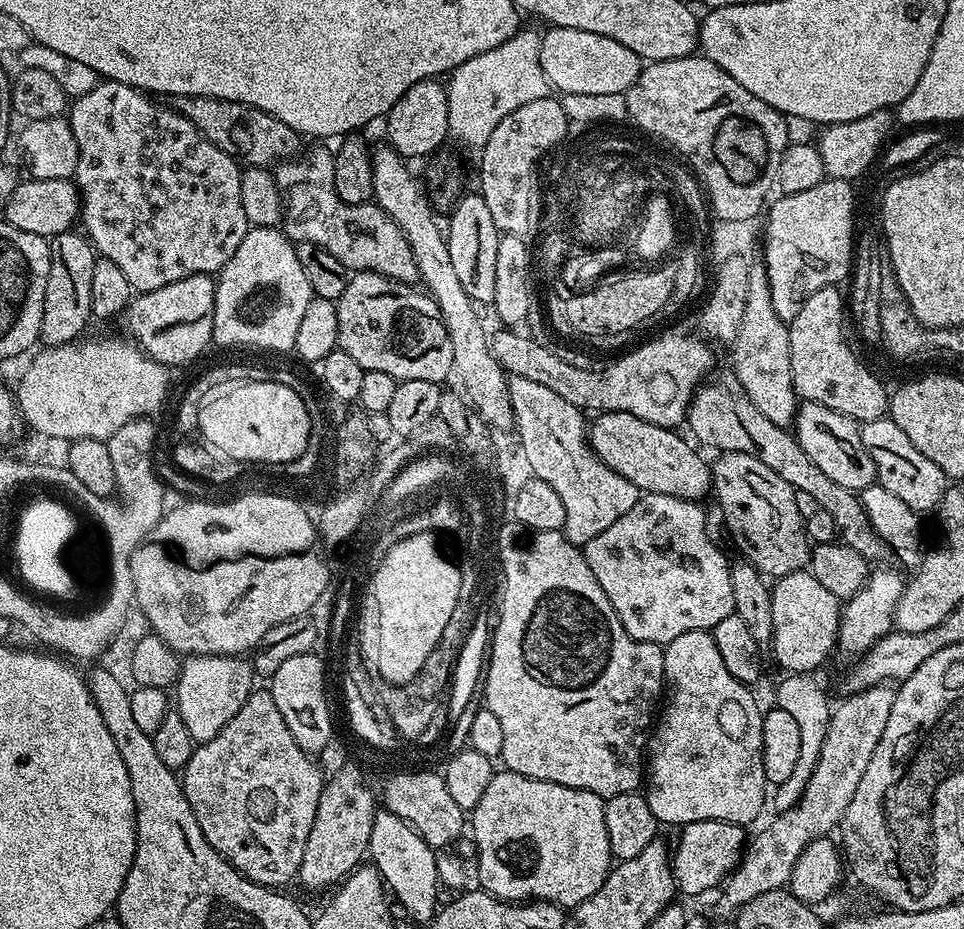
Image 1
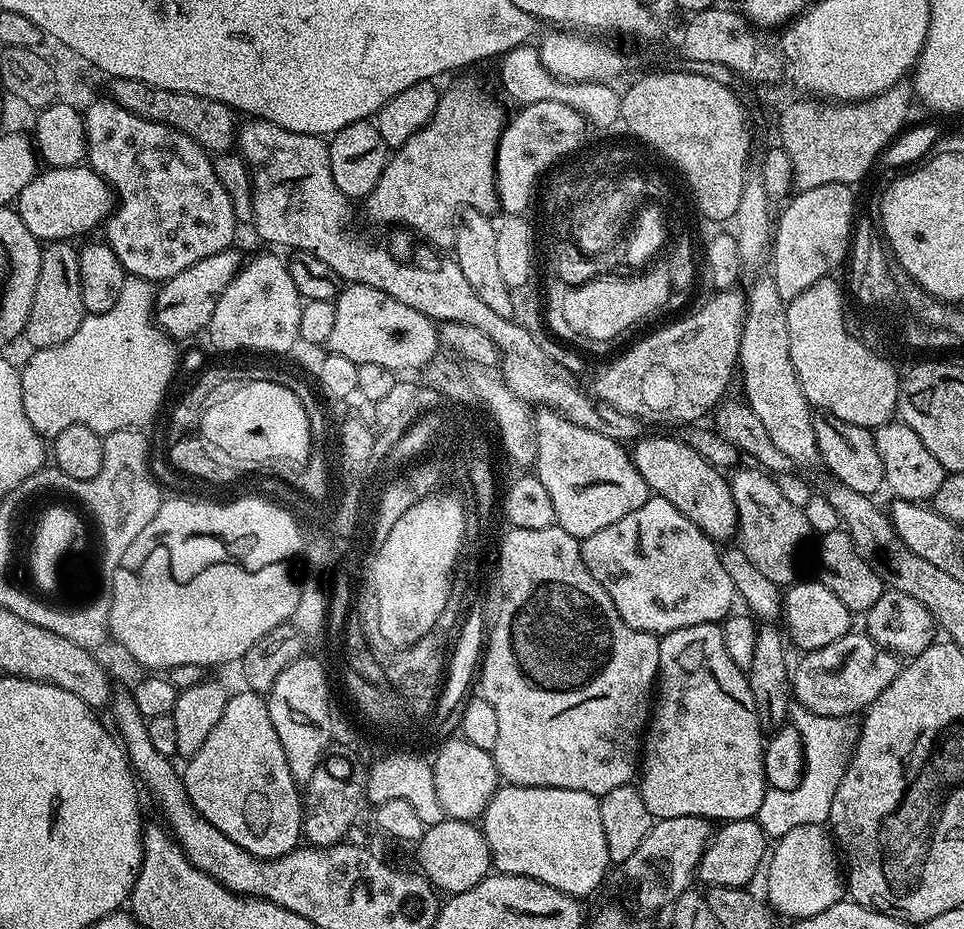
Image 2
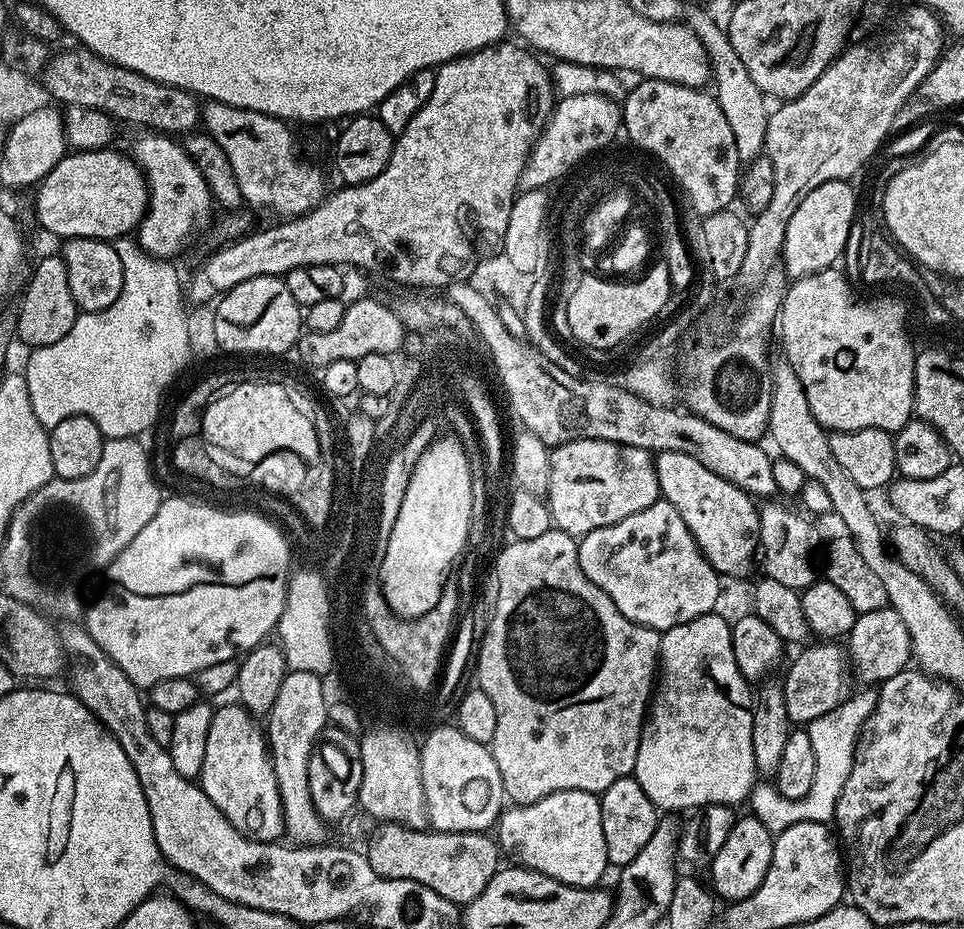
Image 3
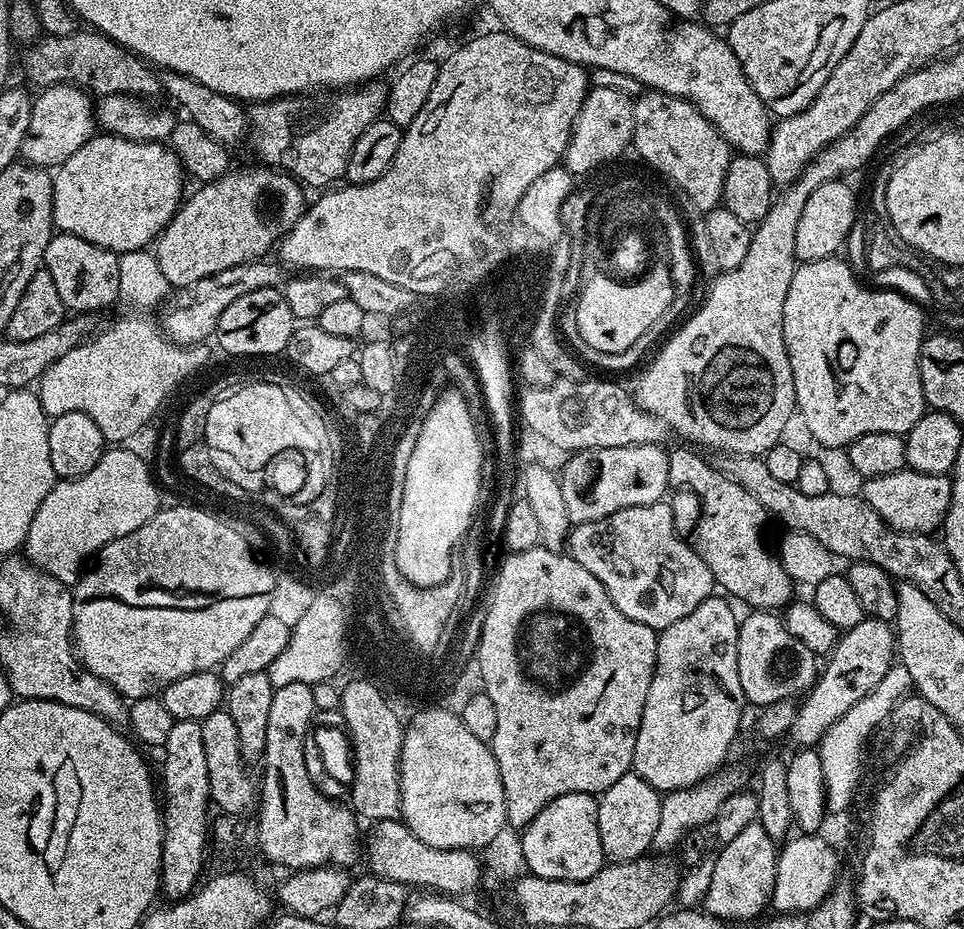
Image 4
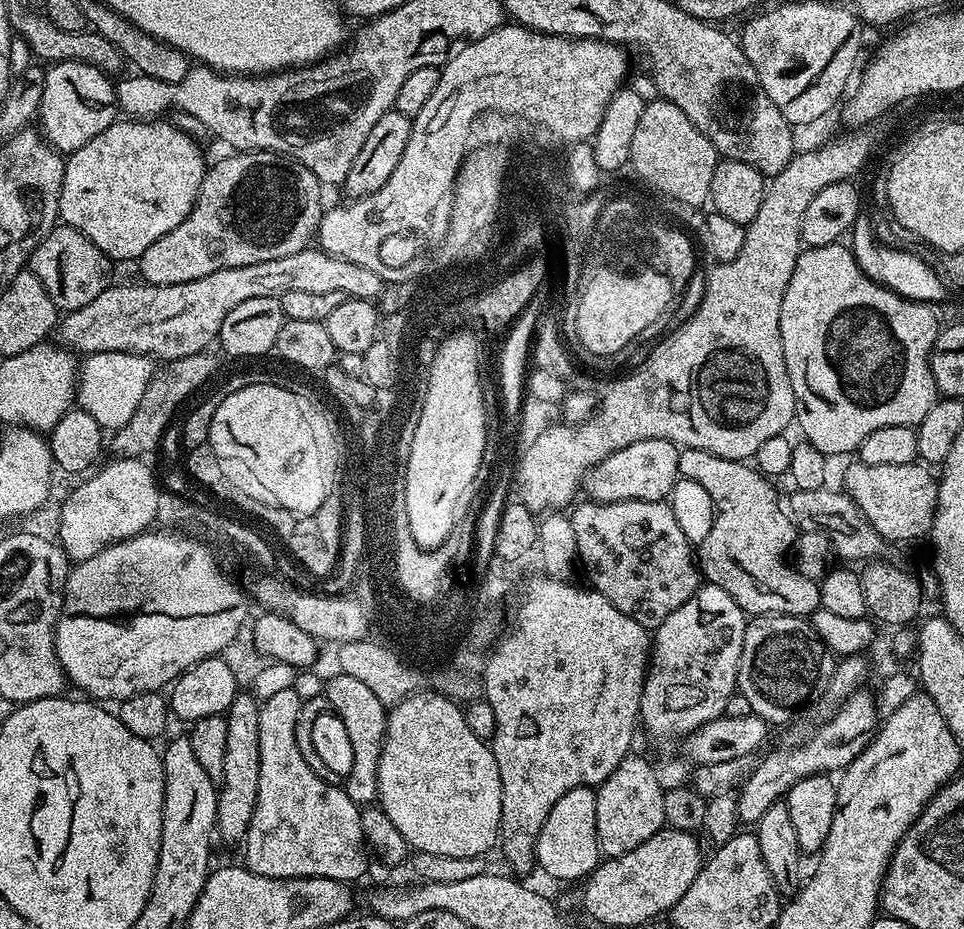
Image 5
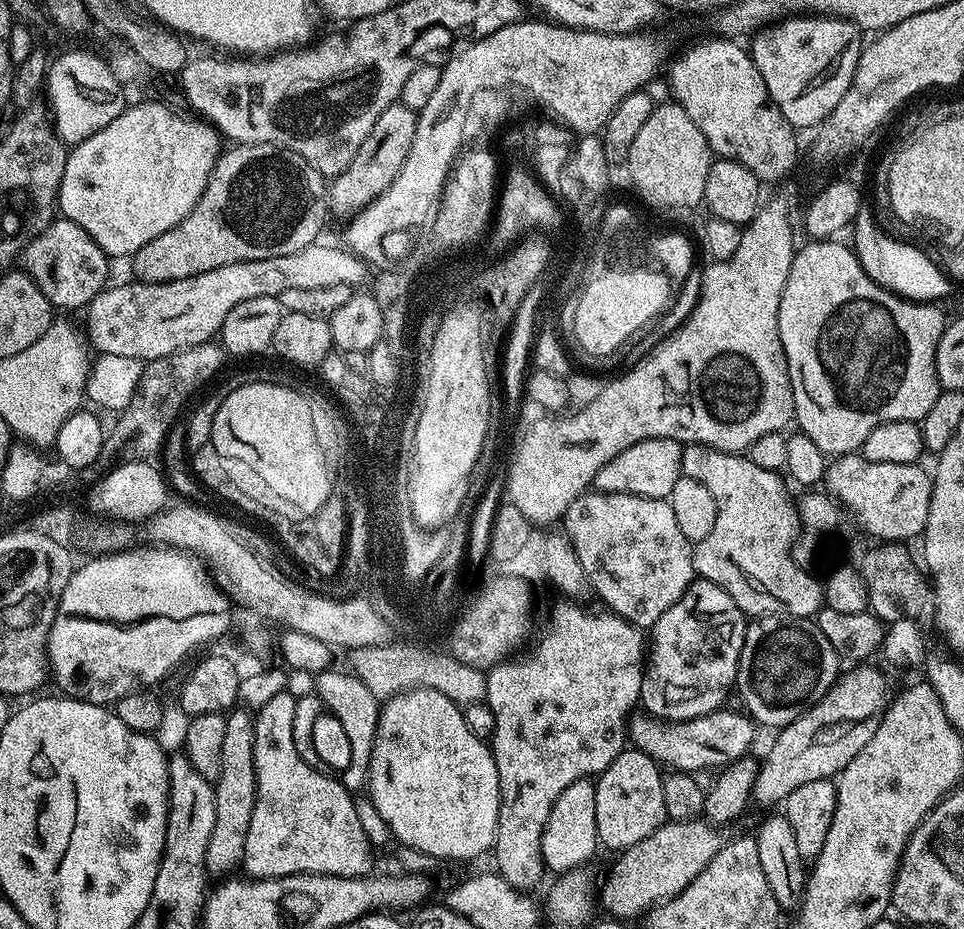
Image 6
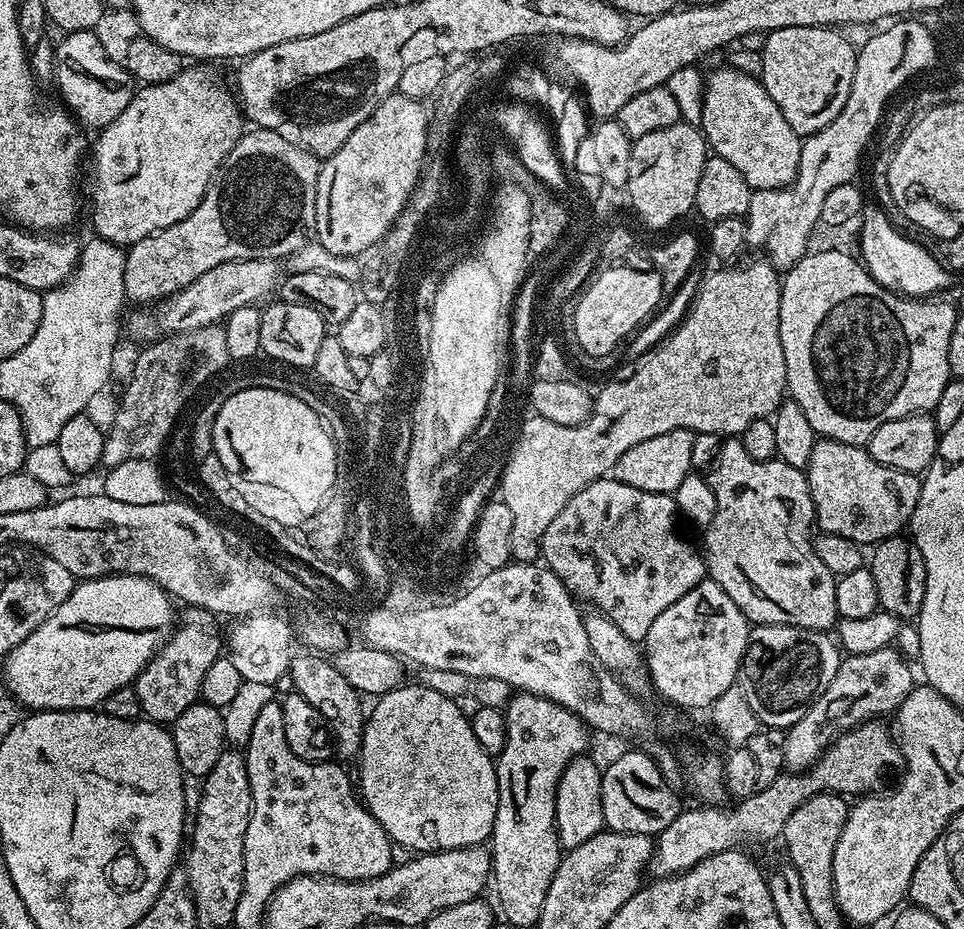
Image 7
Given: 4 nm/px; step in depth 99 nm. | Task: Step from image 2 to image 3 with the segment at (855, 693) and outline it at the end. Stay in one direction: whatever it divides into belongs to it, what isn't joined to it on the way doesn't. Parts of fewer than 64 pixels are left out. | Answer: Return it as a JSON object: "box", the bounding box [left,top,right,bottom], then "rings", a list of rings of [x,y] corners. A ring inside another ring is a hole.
{"box":[782,642,850,726],"rings":[[[812,642],[801,647],[792,660],[788,673],[782,676],[788,719],[793,725],[806,726],[822,714],[830,714],[849,695],[850,661],[845,649],[836,642]],[[816,643],[816,644],[812,644]],[[812,644],[812,645],[811,645]],[[809,647],[809,648],[808,648]]]}

